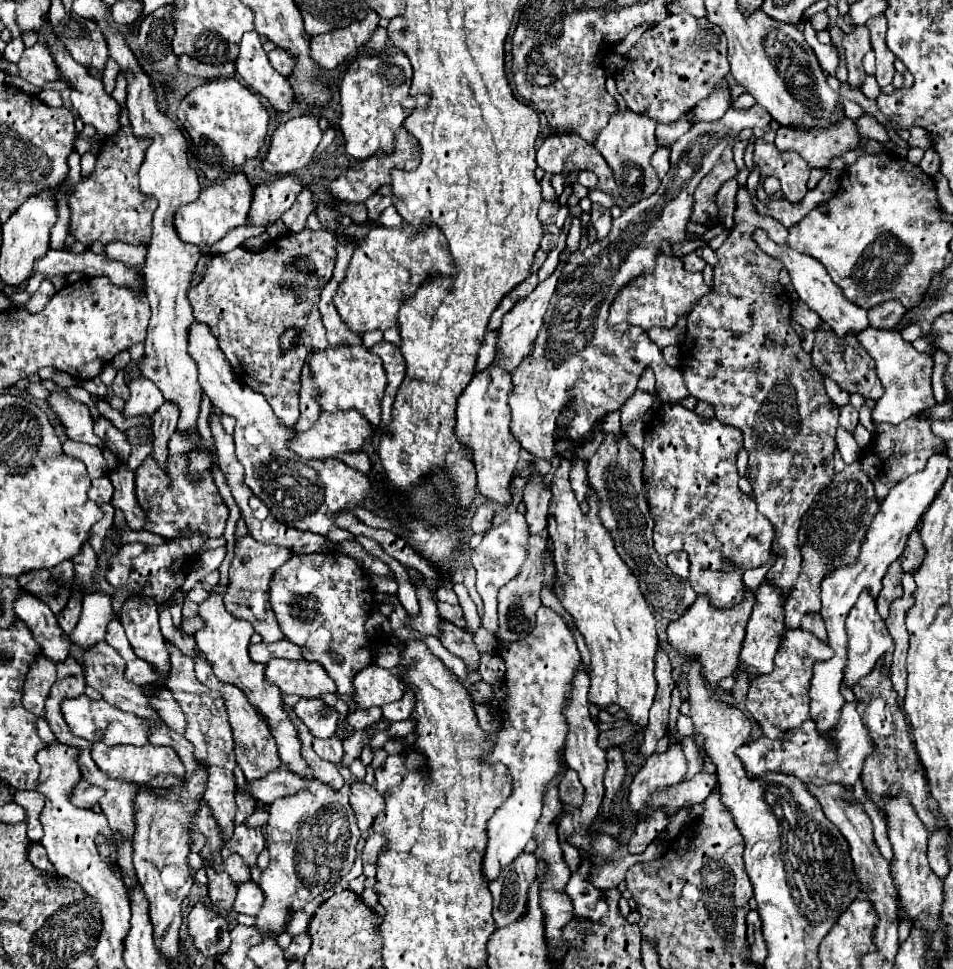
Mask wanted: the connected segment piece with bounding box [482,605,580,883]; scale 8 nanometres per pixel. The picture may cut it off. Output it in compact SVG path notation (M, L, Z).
M544 605L538 609L534 631L526 639L512 643L502 657L506 663L504 683L510 693L508 721L502 721L500 731L488 735L488 741L494 743L494 749L484 761L500 761L508 767L512 775L512 795L488 821L488 847L482 859L482 875L488 883L498 879L532 839L532 831L542 811L542 795L546 785L562 769L560 757L564 753L564 741L568 733L562 707L568 703L574 671L580 665L580 653L572 633L568 631L562 617Z

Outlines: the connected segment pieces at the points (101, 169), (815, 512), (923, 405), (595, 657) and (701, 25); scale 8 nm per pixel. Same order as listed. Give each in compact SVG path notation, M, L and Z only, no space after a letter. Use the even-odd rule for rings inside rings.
M122 127L112 139L102 143L101 149L97 154L94 173L88 177L82 177L80 183L76 183L70 189L68 197L68 207L70 207L70 233L76 237L76 241L84 243L90 247L94 241L100 241L102 245L108 245L112 241L124 241L132 245L148 245L150 235L152 235L152 213L156 209L156 199L150 195L142 195L138 189L138 169L144 161L144 153L152 141L148 137L136 137L132 133L132 127Z
M862 457L846 465L844 471L836 473L830 485L816 495L814 503L810 505L810 511L806 511L800 525L802 569L784 603L786 629L798 629L800 619L806 613L820 611L820 583L826 571L856 563L862 539L866 535L866 527L870 527L870 519L874 517L874 511L878 511L878 499L872 481L862 471Z
M868 327L866 331L860 331L856 337L860 345L868 351L868 355L874 359L876 375L884 385L884 395L876 401L872 409L874 423L898 425L904 419L910 419L920 411L936 405L936 399L932 395L932 357L930 355L916 351L910 343L902 339L900 333L890 329L874 331L874 327Z
M562 459L552 479L552 499L548 511L548 533L554 545L556 577L554 595L574 617L590 651L590 693L596 707L618 705L640 731L648 723L648 711L656 693L654 655L658 649L656 621L638 587L636 577L620 559L610 533L598 519L598 499L590 487L588 515L582 515L574 491L570 489L570 461Z
M688 13L668 15L662 23L648 29L638 43L622 55L614 79L626 105L656 123L672 123L698 101L706 98L728 74L726 35L706 17L698 19Z

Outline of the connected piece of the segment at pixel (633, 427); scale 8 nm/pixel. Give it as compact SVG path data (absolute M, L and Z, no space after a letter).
M636 391L636 395L632 395L620 409L622 413L622 431L628 435L628 441L642 451L644 445L645 427L642 423L644 413L652 407L652 403L658 403L660 397L656 393L648 393L648 391Z

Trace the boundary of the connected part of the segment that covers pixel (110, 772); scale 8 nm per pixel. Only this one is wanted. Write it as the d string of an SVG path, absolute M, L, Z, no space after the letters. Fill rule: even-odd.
M96 741L92 745L92 759L98 765L98 769L108 777L114 777L114 779L122 777L138 785L152 783L152 787L166 787L166 785L170 787L180 783L182 775L186 773L180 757L172 747L152 745L152 743L146 743L142 747L108 747L102 741Z

